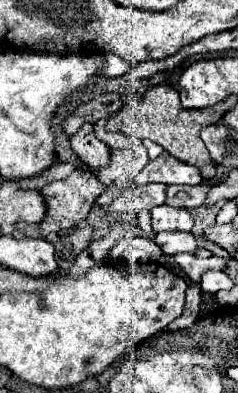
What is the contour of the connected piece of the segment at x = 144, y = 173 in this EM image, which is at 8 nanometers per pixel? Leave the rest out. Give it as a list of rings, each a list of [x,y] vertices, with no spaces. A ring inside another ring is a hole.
[[[163,152],[159,158],[149,162],[137,176],[137,184],[151,184],[159,182],[165,186],[171,184],[187,184],[187,186],[197,186],[203,182],[197,166],[183,164],[177,158],[173,158],[169,152]]]

